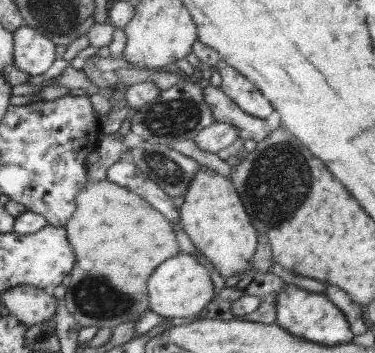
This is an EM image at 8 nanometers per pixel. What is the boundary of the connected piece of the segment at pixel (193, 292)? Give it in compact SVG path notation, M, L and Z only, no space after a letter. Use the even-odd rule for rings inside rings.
M180 252L173 258L168 258L148 278L148 310L169 319L201 317L215 294L210 274L209 269L191 254Z

